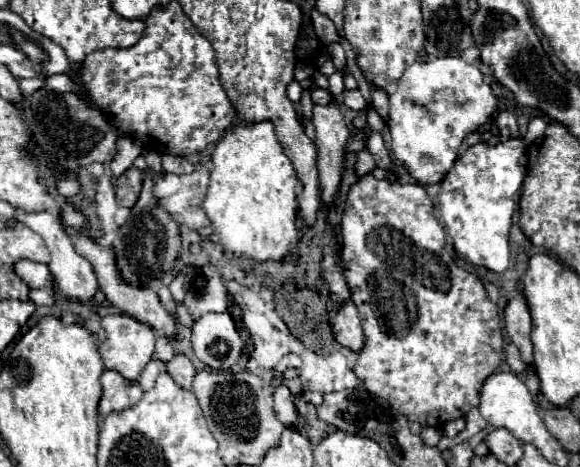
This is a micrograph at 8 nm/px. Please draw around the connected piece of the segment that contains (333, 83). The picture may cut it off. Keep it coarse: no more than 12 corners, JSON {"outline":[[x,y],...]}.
{"outline":[[337,71],[329,77],[329,93],[333,97],[345,91],[345,71]]}

